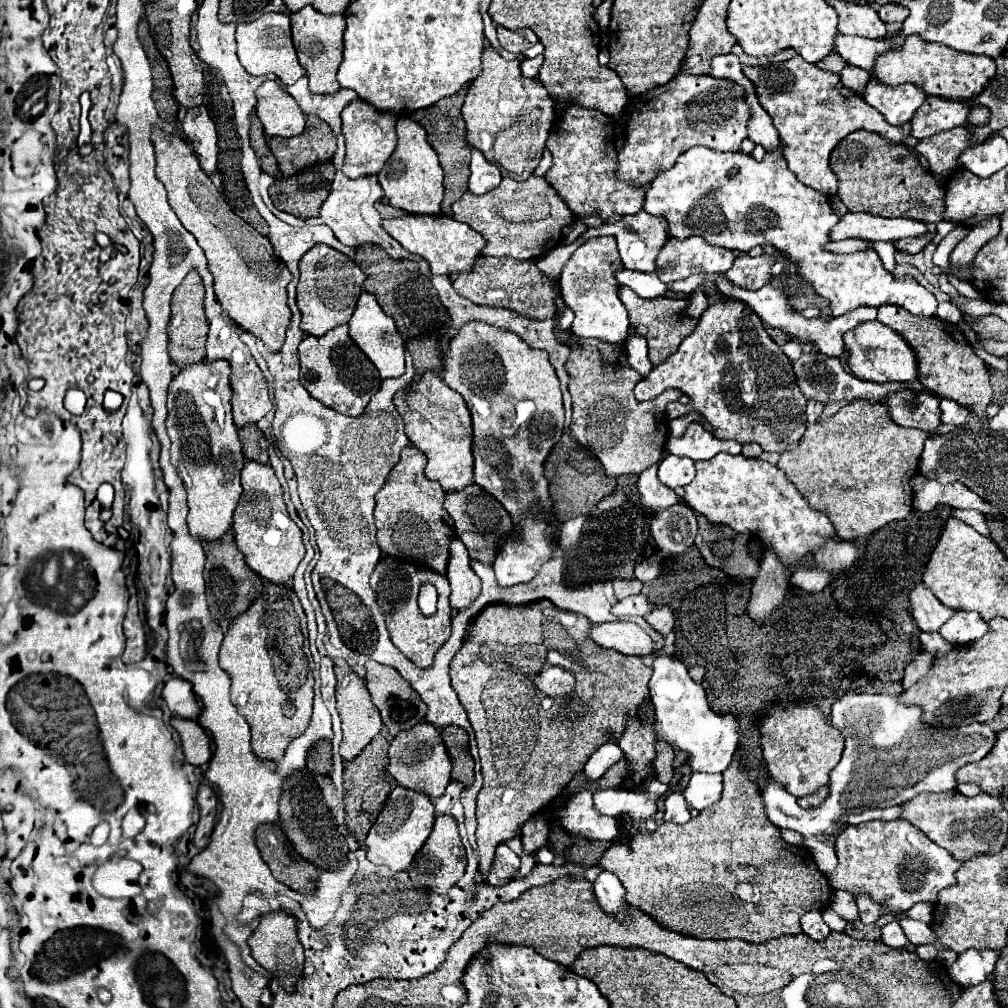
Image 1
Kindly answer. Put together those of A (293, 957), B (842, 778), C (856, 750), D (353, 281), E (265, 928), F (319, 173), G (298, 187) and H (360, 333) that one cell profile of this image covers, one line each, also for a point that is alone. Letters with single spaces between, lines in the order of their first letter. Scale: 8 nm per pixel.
A E
B C
D
F G
H

